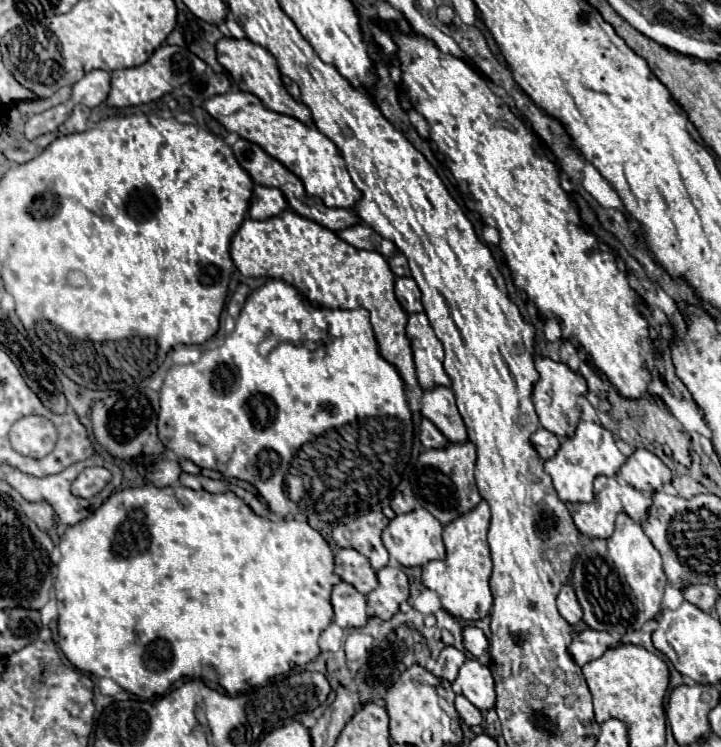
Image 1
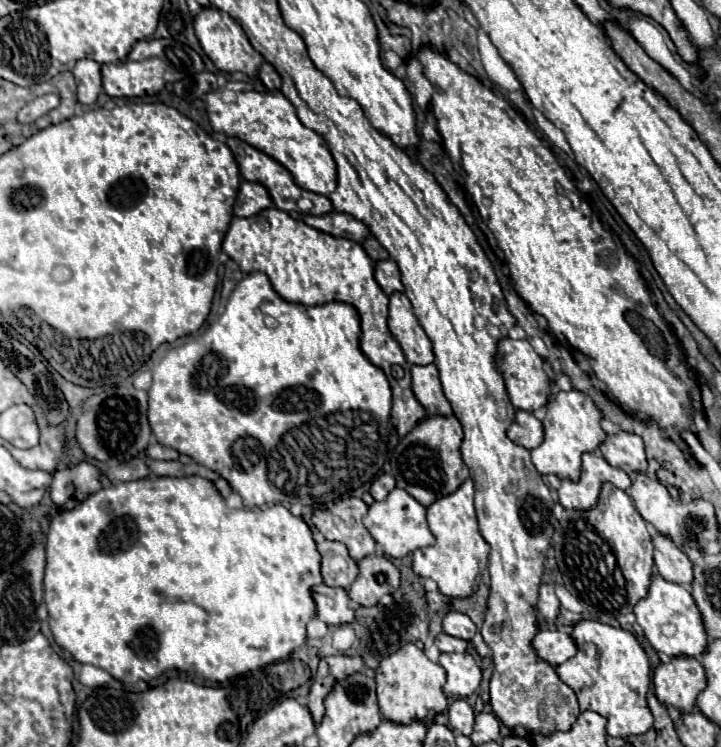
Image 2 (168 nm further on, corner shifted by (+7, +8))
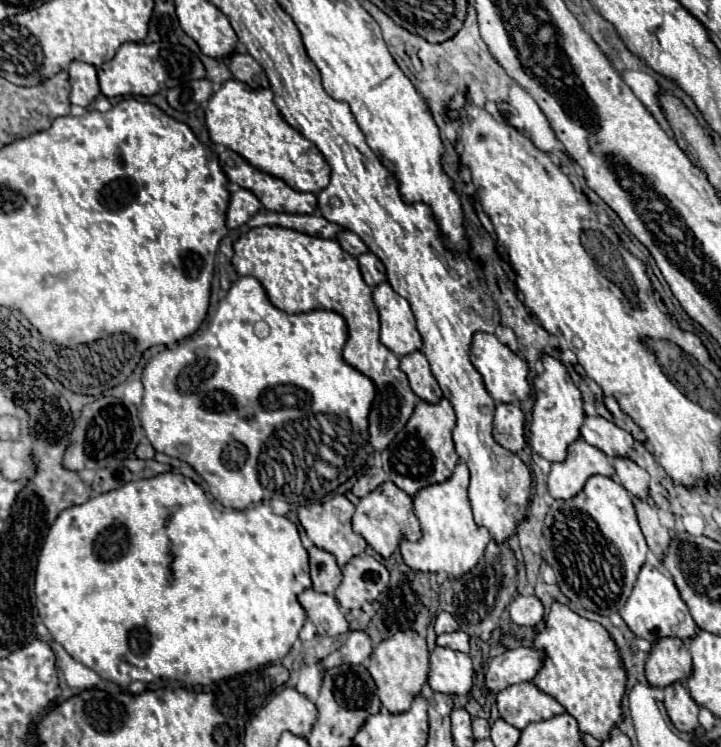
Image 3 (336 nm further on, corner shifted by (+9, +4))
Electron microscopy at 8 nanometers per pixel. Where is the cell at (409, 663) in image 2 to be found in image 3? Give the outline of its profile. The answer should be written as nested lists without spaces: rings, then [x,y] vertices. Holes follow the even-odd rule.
[[[414,630],[394,634],[392,638],[384,640],[378,648],[374,648],[368,660],[368,672],[374,678],[380,702],[388,712],[402,714],[402,710],[410,710],[414,694],[422,692],[430,672],[430,652],[426,648],[426,640]]]

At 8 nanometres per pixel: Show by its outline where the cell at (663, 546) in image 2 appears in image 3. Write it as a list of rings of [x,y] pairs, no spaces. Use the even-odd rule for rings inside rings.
[[[634,498],[634,508],[636,508],[638,520],[640,520],[640,528],[646,536],[648,548],[662,562],[662,558],[664,558],[664,554],[666,554],[666,550],[670,548],[670,542],[672,542],[670,532],[658,522],[658,512],[652,506],[652,502],[642,502],[642,500]]]

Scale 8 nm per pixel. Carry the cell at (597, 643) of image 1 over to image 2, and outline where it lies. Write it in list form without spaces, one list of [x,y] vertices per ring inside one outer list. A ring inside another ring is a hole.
[[[540,630],[534,640],[532,648],[538,660],[544,660],[552,666],[558,666],[576,654],[576,644],[572,642],[568,632],[562,630]]]

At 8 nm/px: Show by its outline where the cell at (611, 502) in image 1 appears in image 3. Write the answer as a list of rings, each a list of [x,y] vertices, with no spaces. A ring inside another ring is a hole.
[[[576,440],[568,448],[566,460],[552,464],[548,474],[548,492],[556,500],[570,500],[578,494],[578,490],[582,490],[586,478],[594,474],[614,478],[614,466],[598,448],[584,440]]]

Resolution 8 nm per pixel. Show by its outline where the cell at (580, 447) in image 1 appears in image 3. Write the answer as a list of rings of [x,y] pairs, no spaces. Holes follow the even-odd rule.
[[[544,356],[542,362],[546,370],[544,374],[538,374],[534,380],[536,402],[530,422],[530,448],[534,454],[542,456],[548,462],[564,462],[568,446],[580,438],[580,428],[586,418],[584,402],[580,390],[574,386],[572,378],[568,376],[564,364],[560,364],[556,358],[550,356]]]

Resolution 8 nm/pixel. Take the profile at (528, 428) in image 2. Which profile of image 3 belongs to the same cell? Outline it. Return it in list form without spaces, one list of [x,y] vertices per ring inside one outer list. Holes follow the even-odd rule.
[[[498,404],[494,412],[494,438],[500,446],[510,452],[520,452],[526,448],[524,436],[526,418],[518,404]]]

